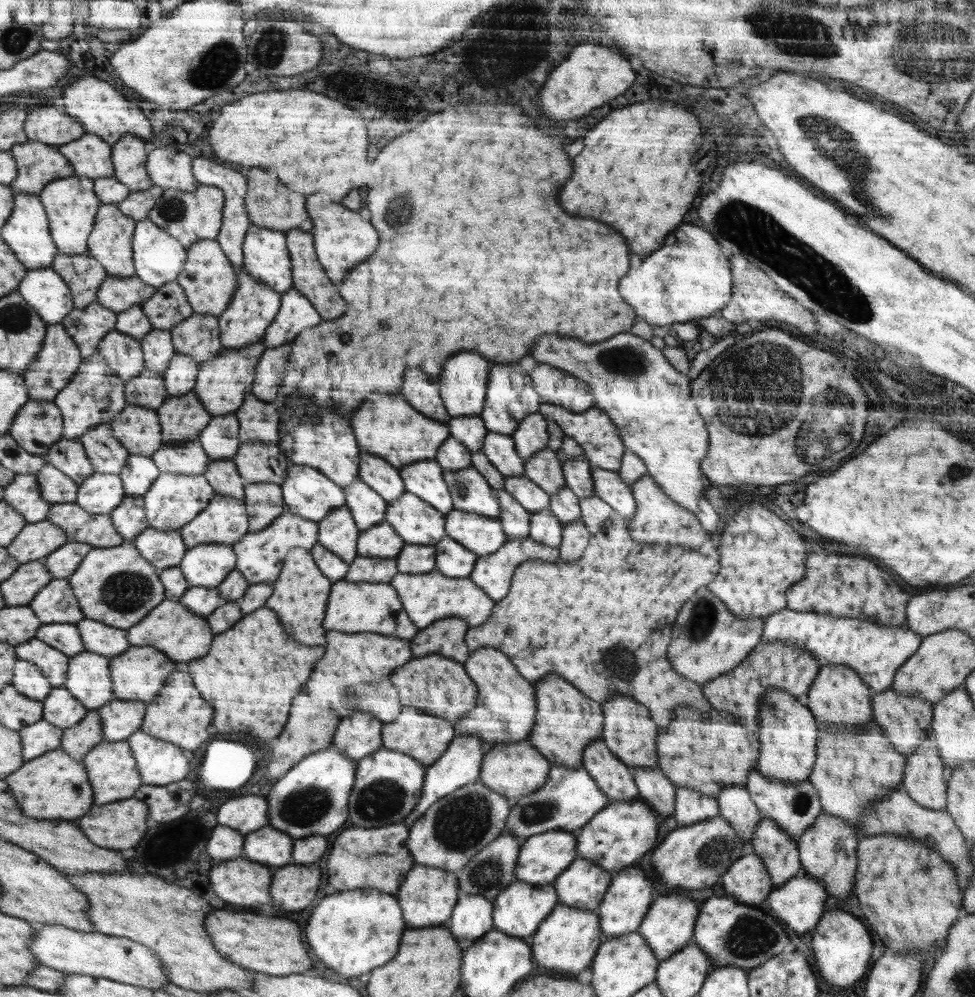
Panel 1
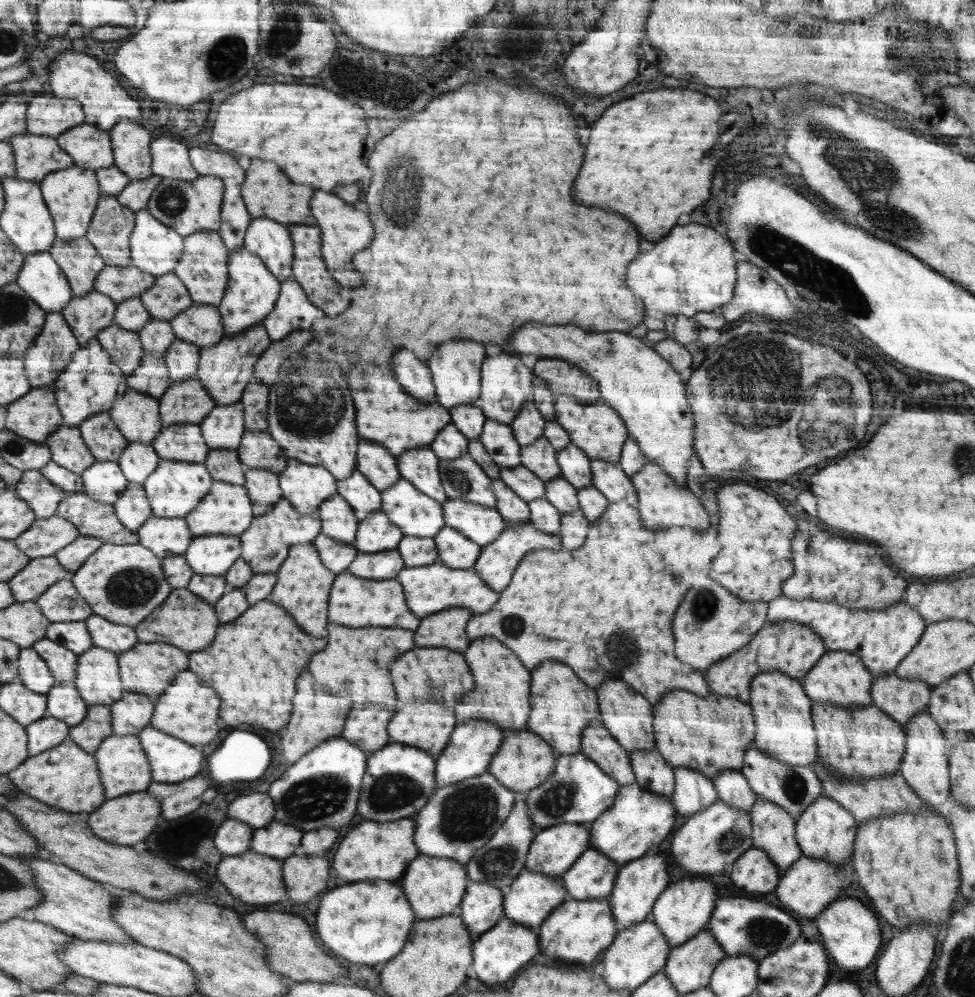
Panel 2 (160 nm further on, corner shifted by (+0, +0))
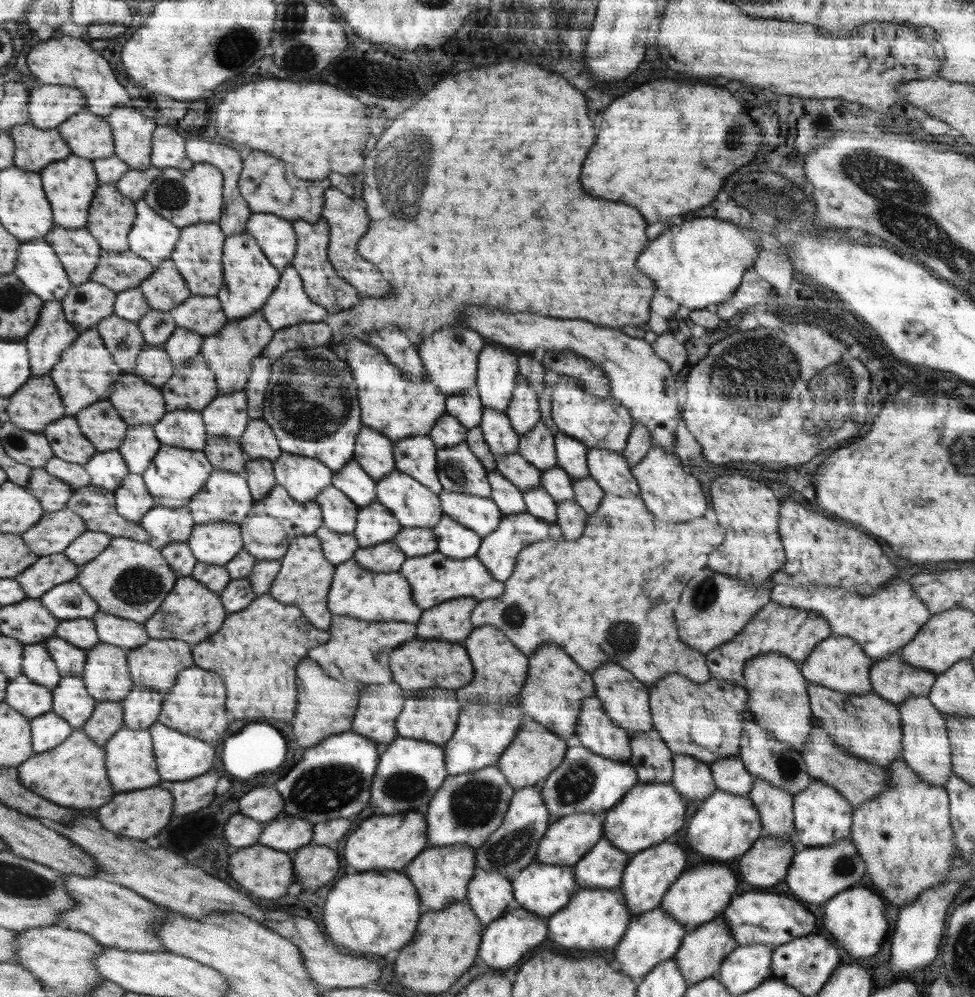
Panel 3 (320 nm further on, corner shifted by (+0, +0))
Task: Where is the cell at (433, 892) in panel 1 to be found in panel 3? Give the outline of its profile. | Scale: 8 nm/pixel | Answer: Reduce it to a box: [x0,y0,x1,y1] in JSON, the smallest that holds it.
[404,845,477,910]

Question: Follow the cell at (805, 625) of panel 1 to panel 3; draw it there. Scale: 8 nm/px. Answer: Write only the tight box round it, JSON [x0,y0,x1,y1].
[771,576,932,662]

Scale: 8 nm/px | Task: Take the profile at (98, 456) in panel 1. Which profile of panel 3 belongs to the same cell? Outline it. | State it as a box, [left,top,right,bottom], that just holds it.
[75,399,130,453]

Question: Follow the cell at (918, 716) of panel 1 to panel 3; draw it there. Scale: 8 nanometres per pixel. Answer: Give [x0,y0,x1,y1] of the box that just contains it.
[869,651,936,706]

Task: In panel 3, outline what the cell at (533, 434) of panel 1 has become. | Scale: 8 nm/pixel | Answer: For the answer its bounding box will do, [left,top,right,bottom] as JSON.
[505,376,542,436]

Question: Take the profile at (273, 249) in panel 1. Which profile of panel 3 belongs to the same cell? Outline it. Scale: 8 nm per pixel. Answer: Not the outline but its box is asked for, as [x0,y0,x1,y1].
[245,212,297,272]

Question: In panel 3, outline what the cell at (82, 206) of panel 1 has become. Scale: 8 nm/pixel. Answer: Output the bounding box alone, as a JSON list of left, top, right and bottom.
[39,154,100,230]

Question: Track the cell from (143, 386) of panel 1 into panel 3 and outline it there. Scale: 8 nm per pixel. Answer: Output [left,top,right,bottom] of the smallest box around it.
[134,345,176,387]

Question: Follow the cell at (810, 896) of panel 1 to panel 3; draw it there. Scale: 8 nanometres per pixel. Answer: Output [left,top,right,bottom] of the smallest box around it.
[785,836,866,904]

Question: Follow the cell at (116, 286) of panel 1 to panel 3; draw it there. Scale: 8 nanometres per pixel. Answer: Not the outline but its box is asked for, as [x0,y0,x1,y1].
[89,249,154,293]

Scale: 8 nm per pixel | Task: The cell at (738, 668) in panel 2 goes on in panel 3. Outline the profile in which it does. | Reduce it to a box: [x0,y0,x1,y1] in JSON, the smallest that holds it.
[705,600,831,687]

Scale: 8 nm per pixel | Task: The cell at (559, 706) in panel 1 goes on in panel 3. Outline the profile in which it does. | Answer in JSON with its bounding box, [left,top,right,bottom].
[521,644,595,742]

